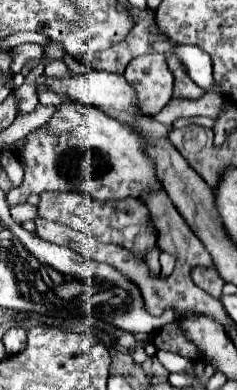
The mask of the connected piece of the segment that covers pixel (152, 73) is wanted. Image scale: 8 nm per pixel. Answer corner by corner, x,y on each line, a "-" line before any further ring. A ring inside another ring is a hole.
149,54
129,62
125,78
137,90
137,100
145,116
155,116
173,97
174,77
163,54

